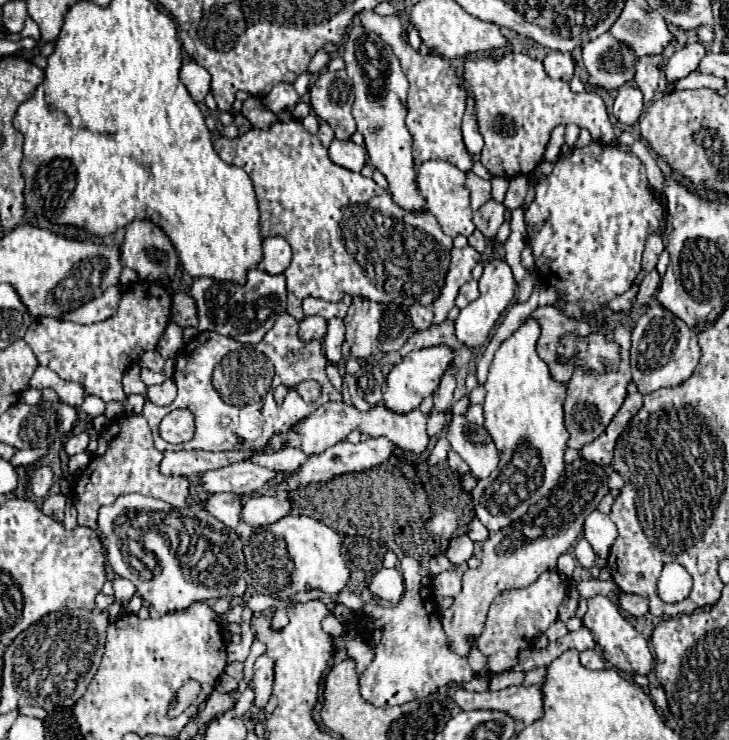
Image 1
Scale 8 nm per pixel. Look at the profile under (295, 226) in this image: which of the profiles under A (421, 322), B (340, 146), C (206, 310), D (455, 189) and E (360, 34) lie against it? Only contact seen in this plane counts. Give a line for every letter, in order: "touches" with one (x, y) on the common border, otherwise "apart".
A: touches (420, 303)
B: touches (340, 165)
C: touches (285, 283)
D: touches (438, 223)
E: touches (401, 205)

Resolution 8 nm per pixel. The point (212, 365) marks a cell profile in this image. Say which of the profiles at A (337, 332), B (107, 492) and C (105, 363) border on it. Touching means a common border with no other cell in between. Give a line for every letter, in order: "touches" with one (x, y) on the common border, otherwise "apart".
A: touches (324, 353)
B: touches (151, 433)
C: apart

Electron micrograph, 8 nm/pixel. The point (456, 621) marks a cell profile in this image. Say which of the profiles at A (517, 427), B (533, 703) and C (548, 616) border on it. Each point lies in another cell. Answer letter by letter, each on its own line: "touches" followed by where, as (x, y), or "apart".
A: touches (532, 505)
B: apart
C: touches (505, 591)

